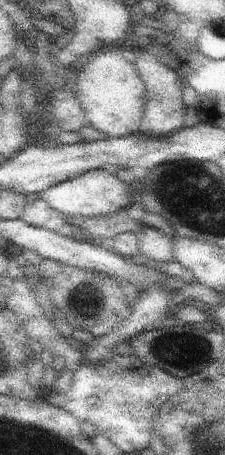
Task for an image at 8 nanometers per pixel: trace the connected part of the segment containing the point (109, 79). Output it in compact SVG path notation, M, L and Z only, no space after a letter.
M125 49L100 50L77 71L78 85L73 89L89 124L110 138L139 132L146 110L146 89L136 65L125 58Z

